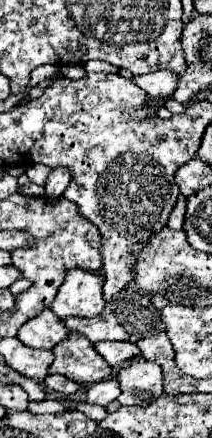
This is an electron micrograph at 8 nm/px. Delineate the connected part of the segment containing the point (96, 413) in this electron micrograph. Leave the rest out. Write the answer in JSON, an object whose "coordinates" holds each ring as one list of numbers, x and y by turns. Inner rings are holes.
{"coordinates":[[79,403,78,410,81,412,85,412,91,420,95,420,95,422,101,422,101,420,105,420,107,418,107,408,101,408,101,406,91,406,88,403]]}

